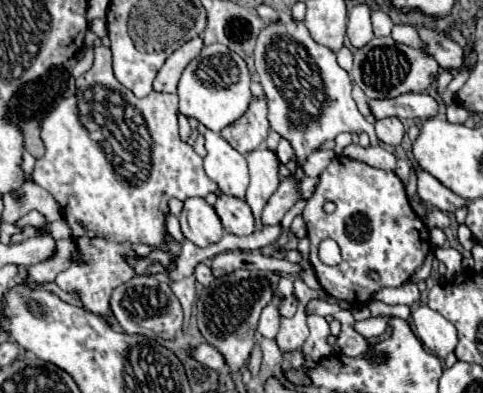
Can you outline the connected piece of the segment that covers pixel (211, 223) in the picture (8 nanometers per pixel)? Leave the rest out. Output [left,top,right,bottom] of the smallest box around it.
[179,198,223,248]

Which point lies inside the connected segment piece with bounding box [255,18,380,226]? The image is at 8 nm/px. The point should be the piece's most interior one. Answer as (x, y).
(309, 96)

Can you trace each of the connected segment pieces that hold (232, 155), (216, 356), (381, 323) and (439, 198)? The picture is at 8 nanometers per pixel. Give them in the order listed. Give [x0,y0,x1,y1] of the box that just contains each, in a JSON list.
[[205,130,249,198],[189,344,225,370],[355,316,391,340],[417,170,467,212]]

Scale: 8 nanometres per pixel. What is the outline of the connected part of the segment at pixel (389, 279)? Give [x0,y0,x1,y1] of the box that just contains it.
[303,156,431,308]

